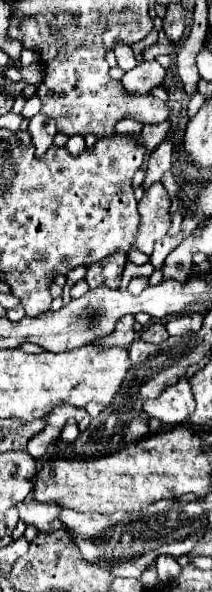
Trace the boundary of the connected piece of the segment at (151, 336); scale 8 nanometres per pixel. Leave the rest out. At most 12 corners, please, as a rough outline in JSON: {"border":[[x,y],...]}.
{"border":[[152,324],[142,336],[146,342],[160,344],[168,338],[164,324]]}

